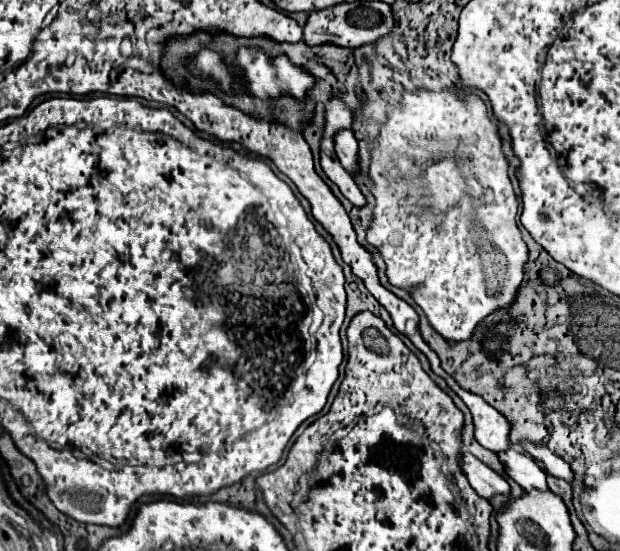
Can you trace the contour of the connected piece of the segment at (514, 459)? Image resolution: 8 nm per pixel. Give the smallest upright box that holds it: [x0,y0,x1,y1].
[498,449,548,491]

